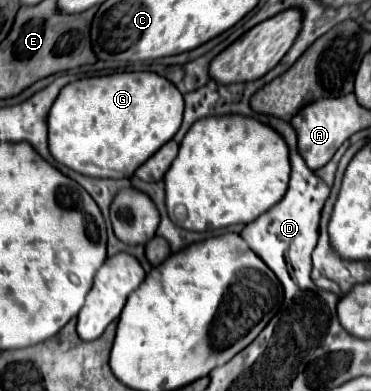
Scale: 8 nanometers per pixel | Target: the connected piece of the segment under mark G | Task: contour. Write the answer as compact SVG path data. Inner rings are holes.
M122 72L82 78L64 86L48 114L48 146L56 162L90 178L132 178L136 168L174 138L182 124L184 100L172 82L154 72Z

